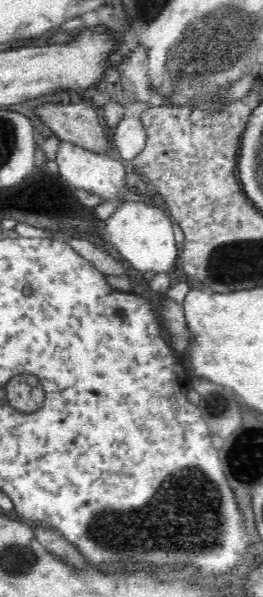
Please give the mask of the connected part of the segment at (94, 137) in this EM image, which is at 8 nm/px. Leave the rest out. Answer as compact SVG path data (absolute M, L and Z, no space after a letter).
M92 102L70 104L38 104L35 115L50 127L60 141L67 141L93 152L107 154L114 146L107 138L108 131L100 125L97 107Z

